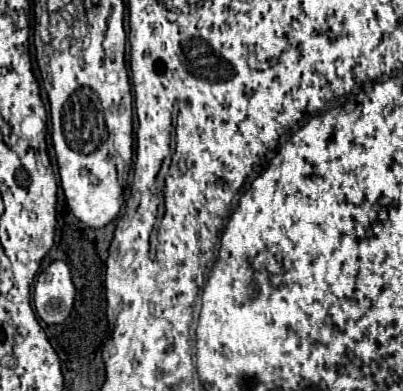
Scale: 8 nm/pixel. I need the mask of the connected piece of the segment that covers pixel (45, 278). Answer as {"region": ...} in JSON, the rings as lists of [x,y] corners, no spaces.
{"region":[[[56,260],[40,272],[34,286],[34,306],[46,324],[62,324],[74,306],[76,286],[66,262]]]}

